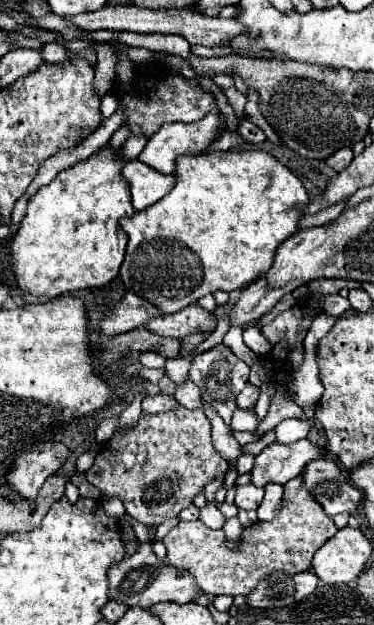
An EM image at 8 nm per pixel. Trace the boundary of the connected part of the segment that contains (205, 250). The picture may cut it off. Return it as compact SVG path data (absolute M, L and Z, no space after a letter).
M216 151L216 153L176 157L176 177L178 177L178 181L174 183L174 187L172 187L172 191L168 195L164 195L160 201L146 207L144 211L136 211L132 217L126 217L126 219L120 221L122 231L128 235L126 257L124 257L124 263L120 267L122 283L126 285L126 289L130 289L132 293L144 297L148 303L152 303L156 309L160 309L160 313L180 311L182 307L192 305L200 297L204 297L208 293L214 293L218 289L230 293L232 289L246 287L252 281L256 281L260 277L260 273L270 269L278 245L282 241L286 241L290 235L296 233L296 223L302 217L302 213L296 209L296 205L306 205L308 203L308 195L306 195L306 189L304 189L302 181L288 167L284 167L280 161L276 161L270 153L264 153L264 151Z

